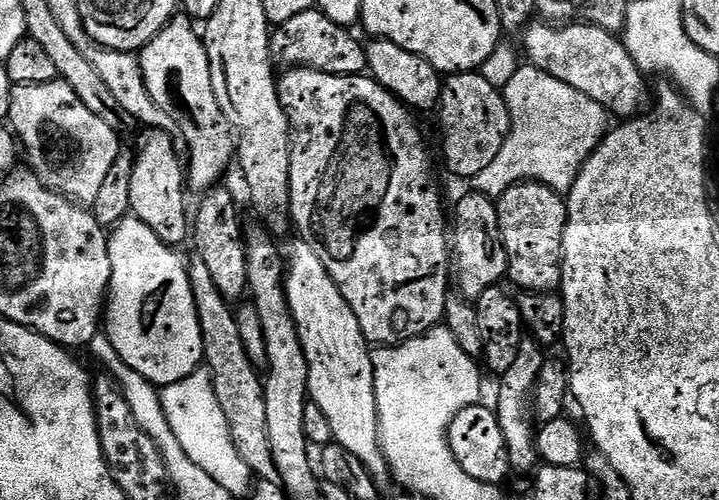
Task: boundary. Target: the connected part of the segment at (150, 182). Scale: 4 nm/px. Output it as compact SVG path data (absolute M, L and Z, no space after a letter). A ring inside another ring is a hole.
M148 128L145 133L140 140L140 149L136 152L136 161L133 159L130 164L130 212L146 222L146 226L158 234L162 243L177 246L190 236L190 216L184 213L186 168L181 153L180 156L176 153L177 141L171 131Z

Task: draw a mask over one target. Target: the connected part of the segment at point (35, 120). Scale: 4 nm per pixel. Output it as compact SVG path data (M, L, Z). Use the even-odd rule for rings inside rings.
M54 79L41 84L18 84L12 89L10 110L7 123L10 125L19 147L28 155L28 164L36 171L35 179L45 188L67 196L69 200L81 205L91 206L98 196L98 189L102 186L106 174L112 172L113 165L121 159L120 140L117 129L106 126L94 110L86 110L82 98L66 86L62 79Z

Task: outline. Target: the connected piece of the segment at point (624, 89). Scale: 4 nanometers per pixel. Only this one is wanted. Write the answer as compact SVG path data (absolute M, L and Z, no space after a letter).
M552 22L536 23L529 23L522 32L529 65L540 68L560 82L574 87L579 93L586 94L613 117L628 118L639 109L636 107L644 96L646 76L634 58L630 58L617 33L583 22L564 22L559 26Z

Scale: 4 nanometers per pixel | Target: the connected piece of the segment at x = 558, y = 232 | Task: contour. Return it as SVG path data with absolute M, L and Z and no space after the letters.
M527 182L510 186L496 204L496 213L500 223L500 241L504 244L507 260L506 276L525 293L552 292L560 282L560 251L564 237L564 224L568 221L568 210L561 193L544 184Z

